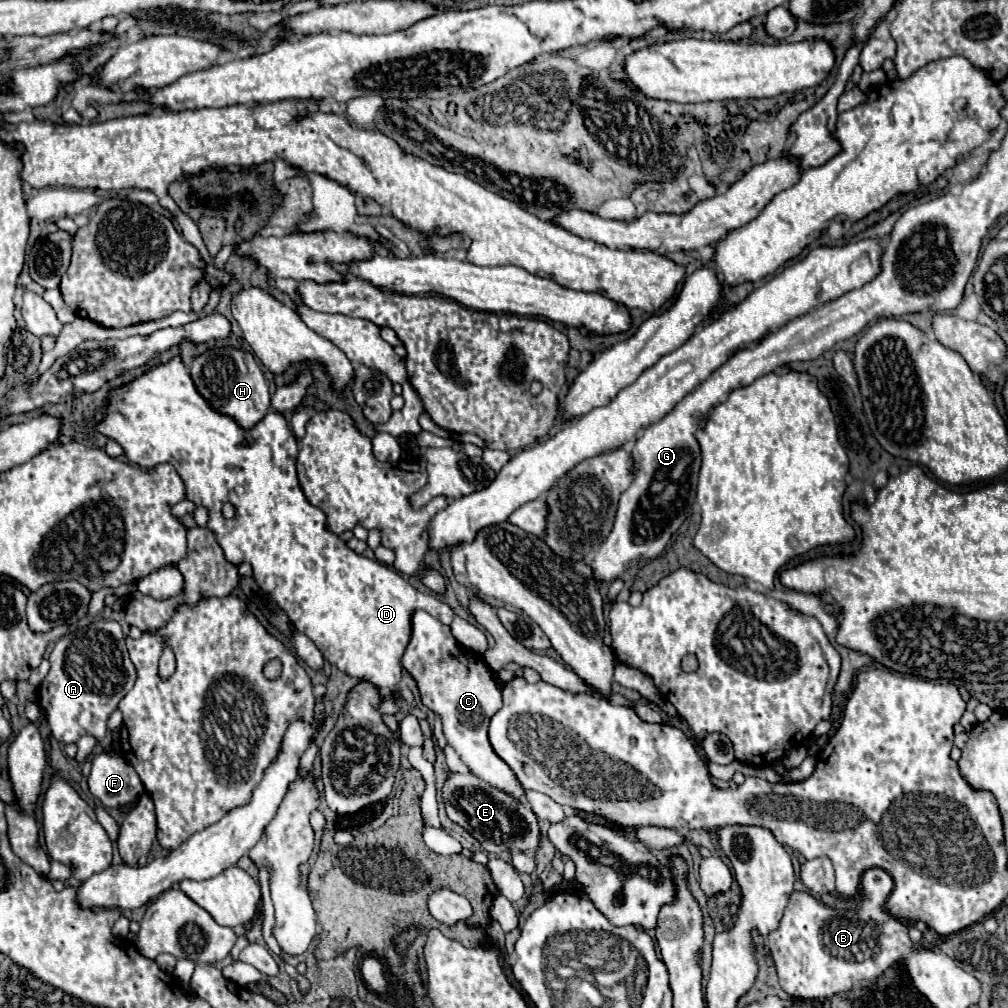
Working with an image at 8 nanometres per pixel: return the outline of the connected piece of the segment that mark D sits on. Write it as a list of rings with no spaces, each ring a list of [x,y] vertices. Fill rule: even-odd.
[[[180,357],[148,371],[126,387],[114,389],[108,399],[108,417],[98,425],[98,431],[118,441],[124,447],[126,457],[144,469],[152,469],[152,463],[174,465],[186,485],[186,499],[210,511],[208,529],[216,535],[226,559],[234,565],[250,563],[258,587],[272,599],[272,603],[288,613],[294,627],[310,637],[320,653],[340,671],[366,679],[380,689],[394,687],[402,679],[402,655],[412,635],[414,611],[424,609],[440,619],[440,623],[452,623],[454,611],[446,601],[414,589],[400,577],[400,573],[354,553],[334,533],[326,531],[326,515],[308,503],[298,483],[298,441],[288,429],[282,413],[270,411],[254,429],[244,431],[234,419],[216,413],[200,397]],[[224,503],[236,507],[234,519],[222,517]]]

